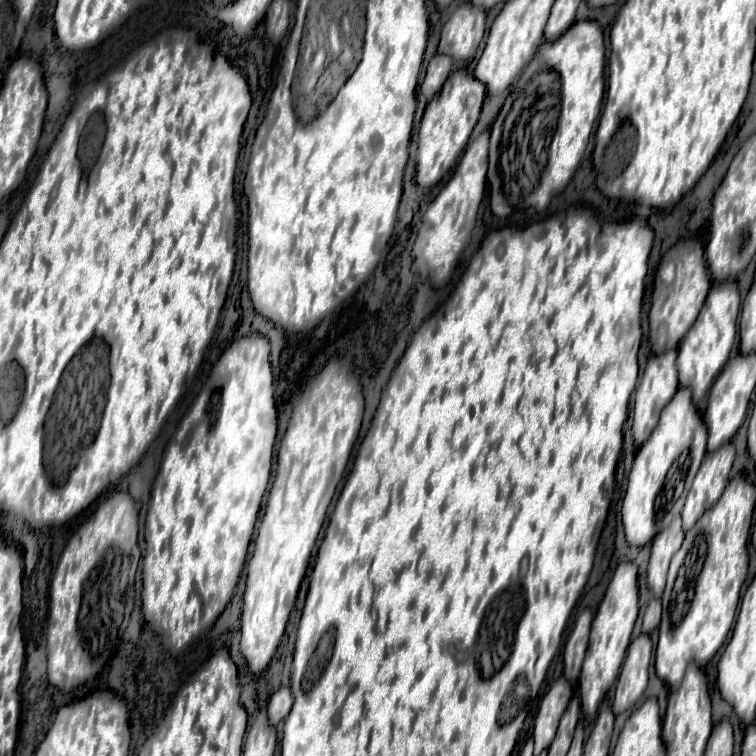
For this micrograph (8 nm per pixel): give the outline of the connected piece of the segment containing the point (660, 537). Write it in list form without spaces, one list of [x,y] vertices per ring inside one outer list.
[[[674,519],[672,525],[664,531],[660,531],[654,541],[652,541],[652,555],[650,555],[650,565],[646,573],[646,583],[648,589],[654,597],[662,597],[664,587],[666,587],[666,575],[672,557],[678,553],[684,541],[684,529],[682,521]]]

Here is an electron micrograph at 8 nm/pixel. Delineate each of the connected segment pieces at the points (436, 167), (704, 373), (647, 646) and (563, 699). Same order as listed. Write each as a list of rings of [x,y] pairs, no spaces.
[[[456,71],[448,77],[442,91],[428,103],[418,133],[418,159],[416,159],[416,181],[422,189],[438,185],[442,177],[458,163],[480,117],[484,97],[486,97],[484,83],[480,83],[476,77],[466,75],[464,71]]]
[[[714,283],[696,323],[692,325],[692,329],[688,331],[688,335],[682,339],[678,347],[680,387],[692,391],[692,399],[696,405],[708,395],[714,379],[718,377],[718,373],[722,371],[722,367],[726,365],[732,353],[736,341],[738,313],[740,313],[740,293],[736,283]]]
[[[642,633],[634,637],[616,683],[616,693],[612,703],[616,715],[632,709],[638,703],[638,699],[644,695],[648,687],[650,659],[652,659],[652,641],[648,635]]]
[[[560,677],[550,691],[544,695],[538,715],[536,715],[536,725],[534,725],[534,751],[540,755],[552,745],[552,739],[556,737],[556,727],[560,723],[560,715],[566,711],[570,699],[572,699],[574,687],[568,679]]]

